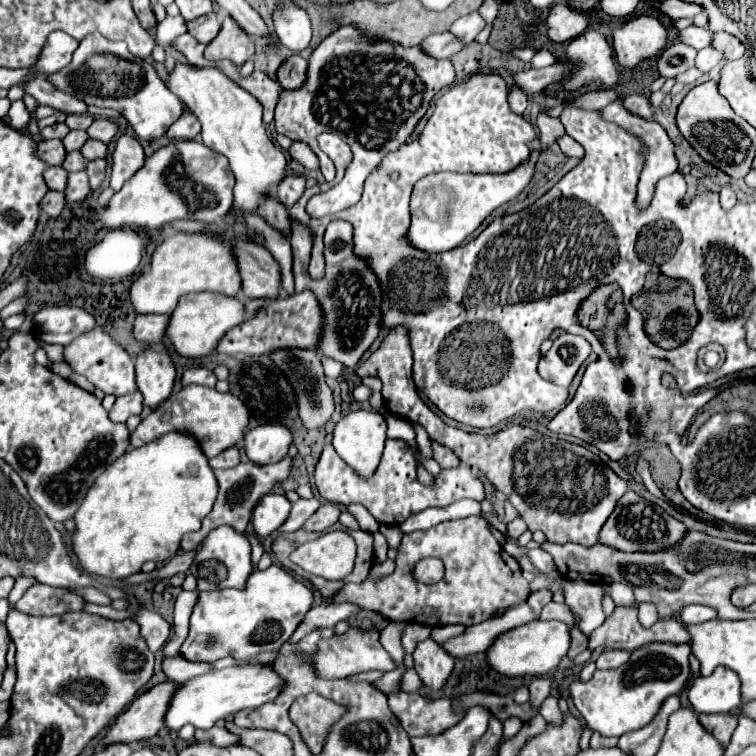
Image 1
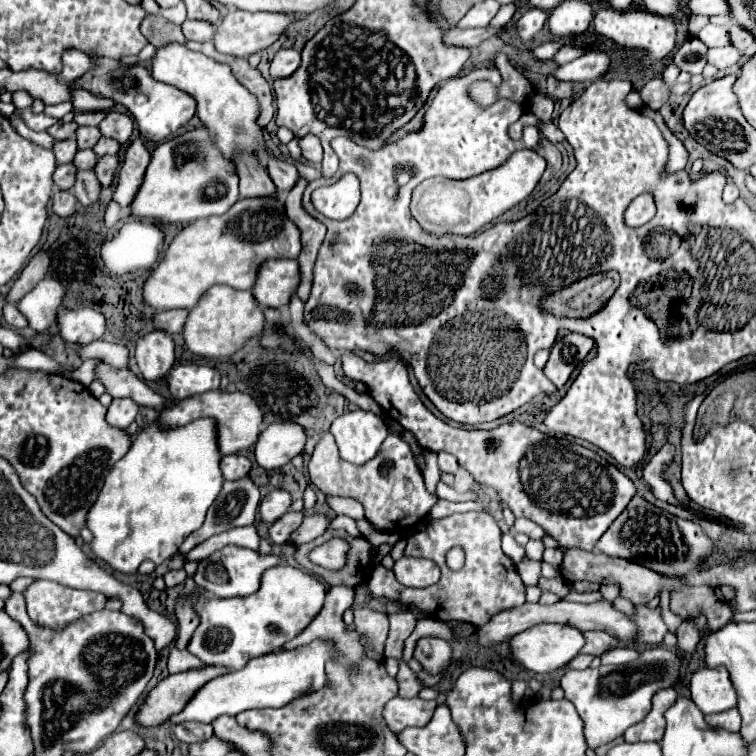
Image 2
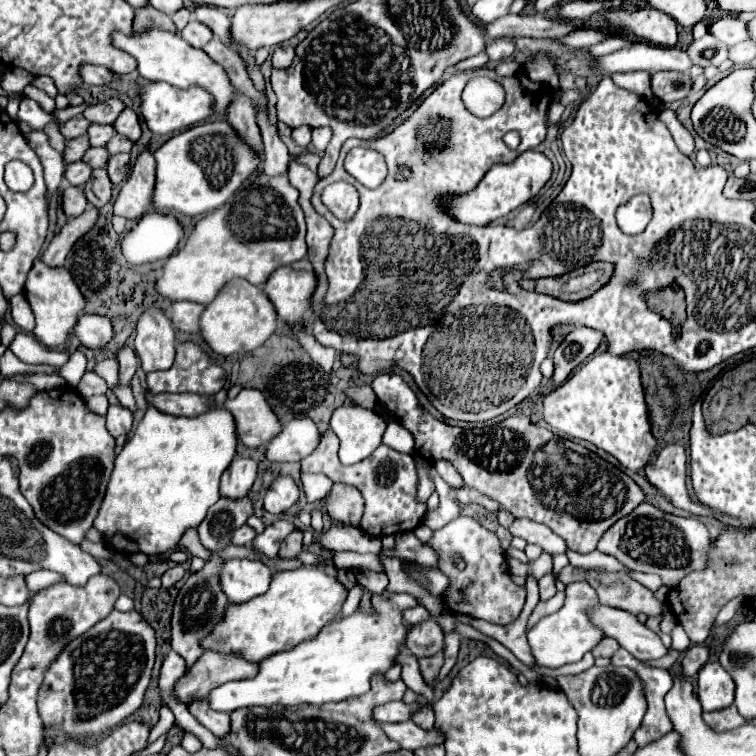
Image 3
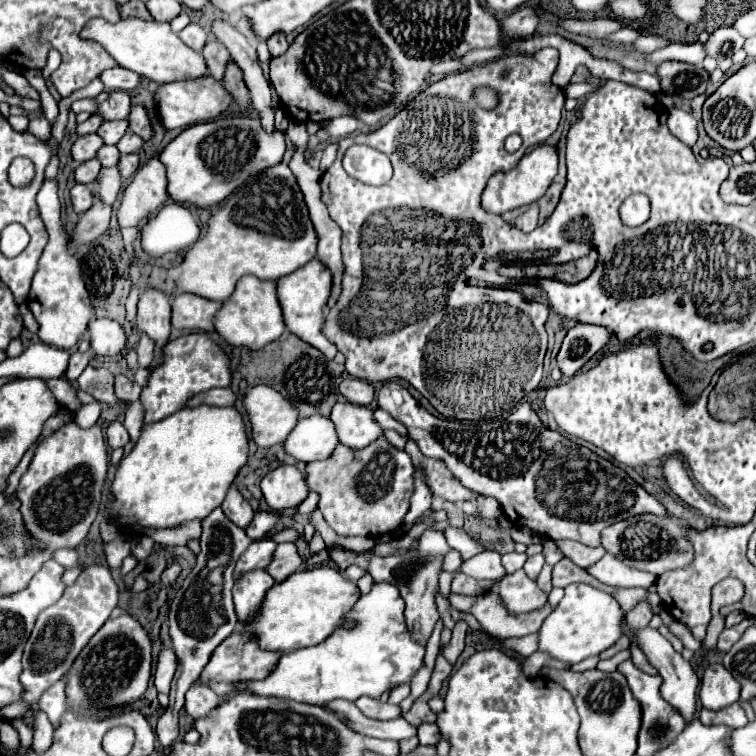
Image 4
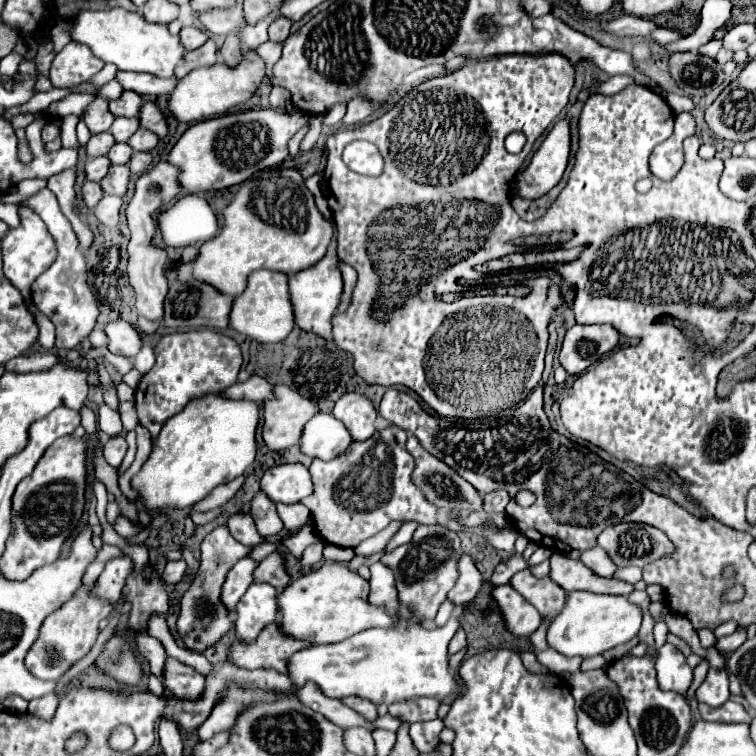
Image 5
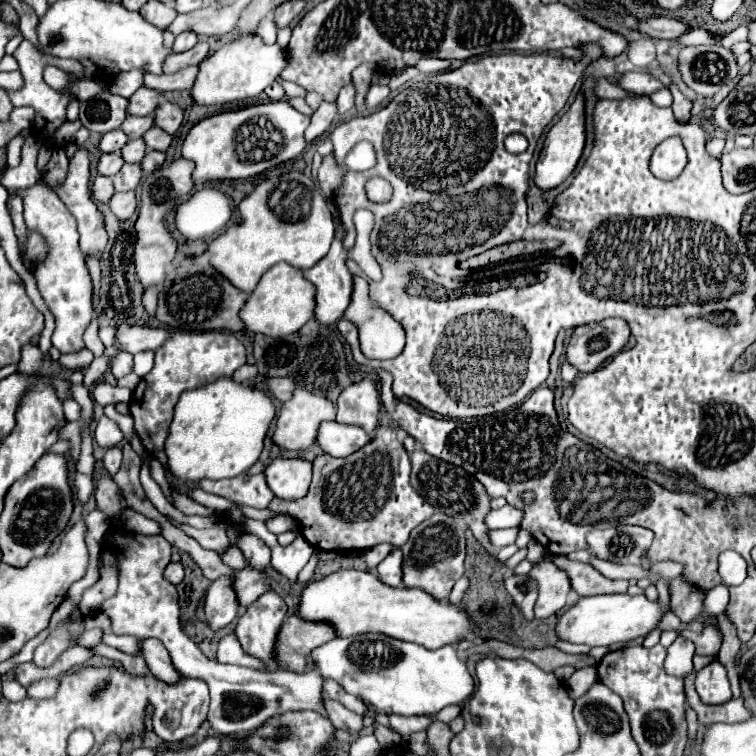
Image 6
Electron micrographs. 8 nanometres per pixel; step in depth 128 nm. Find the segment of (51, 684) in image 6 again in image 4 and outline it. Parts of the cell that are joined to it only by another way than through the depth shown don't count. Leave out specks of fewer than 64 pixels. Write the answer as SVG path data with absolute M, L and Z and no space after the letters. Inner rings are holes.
M44 712L38 714L38 716L36 716L34 740L32 740L32 750L34 750L36 754L46 752L46 750L52 746L52 734L54 734L54 730L52 730L52 726L50 726L46 714L44 714Z

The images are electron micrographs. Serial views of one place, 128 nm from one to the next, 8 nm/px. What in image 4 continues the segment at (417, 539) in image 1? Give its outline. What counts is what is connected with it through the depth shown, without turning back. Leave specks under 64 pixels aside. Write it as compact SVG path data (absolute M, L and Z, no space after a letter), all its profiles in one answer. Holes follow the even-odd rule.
M448 526L444 530L444 536L446 536L446 542L450 548L458 550L462 560L468 560L480 552L484 552L486 548L482 544L478 544L468 532L464 532L462 528L456 528L456 526ZM524 570L502 578L502 582L496 582L490 588L490 592L496 594L506 606L506 610L512 612L514 616L542 608L544 602L548 600L548 596L536 586L536 582L532 582L524 574Z

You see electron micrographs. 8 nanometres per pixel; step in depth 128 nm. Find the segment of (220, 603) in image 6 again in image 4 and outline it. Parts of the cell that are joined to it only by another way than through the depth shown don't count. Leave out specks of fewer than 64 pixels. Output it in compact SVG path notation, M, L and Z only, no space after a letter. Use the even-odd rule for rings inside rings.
M266 536L260 538L260 540L254 540L246 550L244 554L240 556L238 564L236 564L236 578L242 576L244 572L250 572L250 570L256 570L256 568L266 568L270 562L272 562L272 554L276 550L276 542L268 540Z

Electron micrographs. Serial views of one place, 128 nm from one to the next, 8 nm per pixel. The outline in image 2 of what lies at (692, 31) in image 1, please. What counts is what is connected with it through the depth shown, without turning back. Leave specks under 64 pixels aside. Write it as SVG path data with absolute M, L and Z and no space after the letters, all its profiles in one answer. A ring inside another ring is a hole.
M706 24L706 26L696 34L696 38L698 38L698 40L702 40L708 48L730 44L726 26L716 26L716 24Z

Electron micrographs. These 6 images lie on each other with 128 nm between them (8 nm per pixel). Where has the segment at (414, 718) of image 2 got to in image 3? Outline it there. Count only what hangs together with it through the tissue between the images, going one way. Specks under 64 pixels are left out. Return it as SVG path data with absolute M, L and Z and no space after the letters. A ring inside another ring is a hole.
M386 702L382 706L376 706L374 718L378 722L406 722L420 710L420 704L404 704L404 702Z

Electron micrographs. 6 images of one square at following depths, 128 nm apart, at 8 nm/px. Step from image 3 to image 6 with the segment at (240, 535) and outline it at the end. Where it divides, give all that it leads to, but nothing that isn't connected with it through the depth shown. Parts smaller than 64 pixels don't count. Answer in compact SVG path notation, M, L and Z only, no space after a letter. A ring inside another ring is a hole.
M240 474L236 478L230 480L202 480L200 488L204 492L212 492L218 496L224 496L232 502L238 504L246 504L252 508L265 509L270 501L275 497L273 492L268 488L264 474L256 474L256 476L248 476L248 474ZM276 516L276 518L266 520L266 528L272 534L282 534L282 532L288 532L288 530L296 530L296 526L292 524L292 520L288 520L286 516Z

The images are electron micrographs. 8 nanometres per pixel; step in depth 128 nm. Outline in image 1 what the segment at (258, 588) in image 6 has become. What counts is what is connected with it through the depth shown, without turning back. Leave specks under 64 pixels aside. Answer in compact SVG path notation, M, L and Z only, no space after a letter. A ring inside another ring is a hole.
M326 502L326 504L322 504L322 506L314 512L312 518L308 518L308 522L306 522L302 528L304 528L304 530L312 530L312 532L324 532L324 530L328 530L328 528L338 520L340 512L342 512L342 510L340 510L336 504Z

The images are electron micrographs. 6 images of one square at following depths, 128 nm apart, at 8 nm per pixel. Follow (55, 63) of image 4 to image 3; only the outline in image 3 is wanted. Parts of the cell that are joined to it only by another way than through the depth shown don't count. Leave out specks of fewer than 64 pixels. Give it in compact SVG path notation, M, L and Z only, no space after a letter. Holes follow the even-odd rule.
M38 76L32 82L32 85L43 89L49 96L55 98L57 95L57 88L54 84L54 81L48 76Z

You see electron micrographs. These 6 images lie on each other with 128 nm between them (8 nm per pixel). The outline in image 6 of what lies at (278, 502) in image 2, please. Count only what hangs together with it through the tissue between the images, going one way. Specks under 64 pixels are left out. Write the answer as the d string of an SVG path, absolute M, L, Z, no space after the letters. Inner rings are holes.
M276 458L264 470L268 488L284 500L298 500L308 494L312 464L302 458Z

